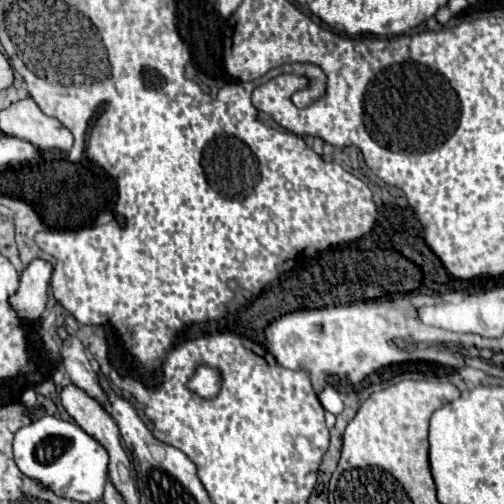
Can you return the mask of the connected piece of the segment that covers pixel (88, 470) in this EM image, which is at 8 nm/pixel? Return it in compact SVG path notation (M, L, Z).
M44 415L22 427L14 437L14 459L24 475L40 481L42 487L52 489L60 497L80 503L96 503L102 499L108 479L108 453L76 423Z

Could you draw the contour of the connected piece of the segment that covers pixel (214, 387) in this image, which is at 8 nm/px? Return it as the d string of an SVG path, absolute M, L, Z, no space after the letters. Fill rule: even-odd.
M198 367L194 377L188 381L188 387L200 397L216 397L220 391L220 375L212 367Z

